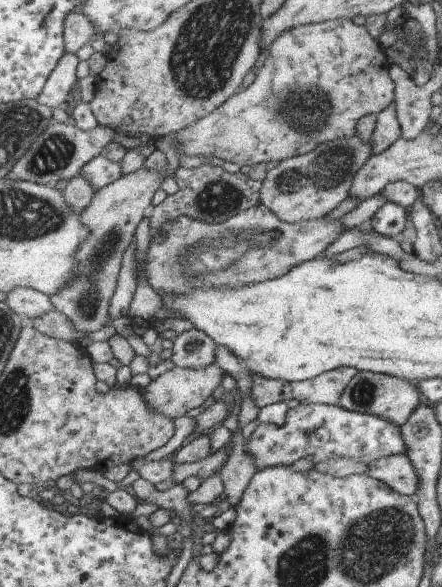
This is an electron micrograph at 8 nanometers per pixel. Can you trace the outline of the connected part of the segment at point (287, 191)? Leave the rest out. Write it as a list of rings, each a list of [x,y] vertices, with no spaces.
[[[358,134],[353,138],[341,138],[338,142],[327,142],[325,147],[296,158],[283,160],[280,164],[270,166],[261,188],[263,206],[271,208],[282,220],[297,224],[303,220],[320,220],[339,208],[351,197],[351,188],[363,166],[373,157],[375,140],[363,140]]]

